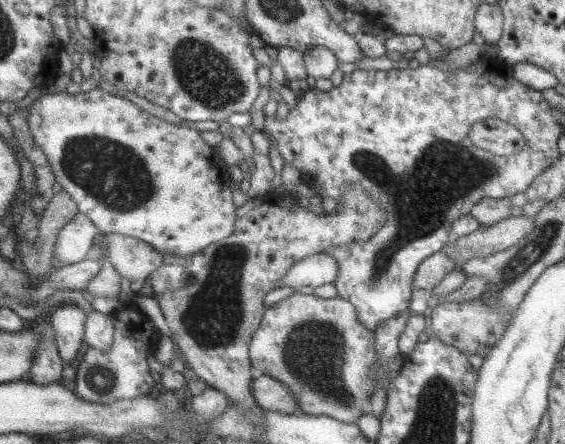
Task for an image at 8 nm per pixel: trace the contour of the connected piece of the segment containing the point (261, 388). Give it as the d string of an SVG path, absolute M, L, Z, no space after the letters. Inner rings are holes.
M263 374L254 380L252 389L261 408L286 414L298 413L298 400L285 383Z

